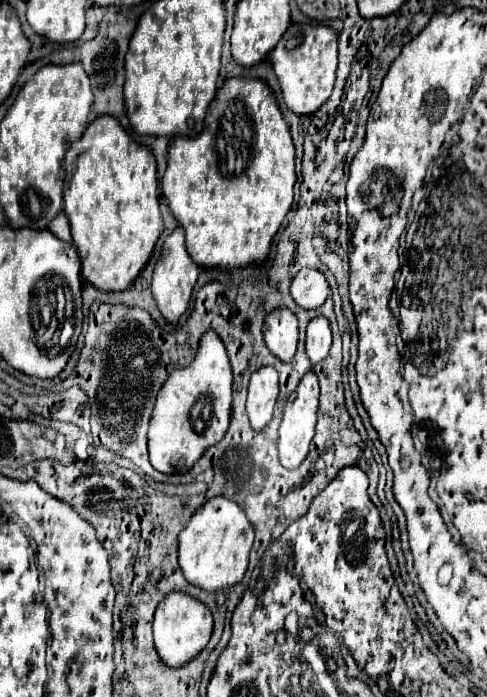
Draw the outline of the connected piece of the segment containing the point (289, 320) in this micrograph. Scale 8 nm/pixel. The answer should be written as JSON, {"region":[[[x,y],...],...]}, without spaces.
{"region":[[[278,308],[264,320],[264,342],[282,362],[292,362],[298,348],[298,318],[288,308]]]}

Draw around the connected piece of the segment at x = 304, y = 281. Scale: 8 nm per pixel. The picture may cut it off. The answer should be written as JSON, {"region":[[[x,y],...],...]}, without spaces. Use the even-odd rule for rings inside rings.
{"region":[[[302,268],[294,276],[290,292],[292,292],[294,302],[300,308],[310,310],[310,308],[318,308],[318,306],[322,306],[326,302],[328,294],[330,294],[330,286],[328,286],[326,276],[320,270]]]}

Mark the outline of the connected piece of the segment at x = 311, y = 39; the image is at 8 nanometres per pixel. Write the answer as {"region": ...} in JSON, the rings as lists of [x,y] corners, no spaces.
{"region":[[[290,24],[278,48],[274,48],[272,66],[278,76],[286,106],[300,116],[314,114],[332,94],[338,66],[338,34],[334,28],[316,24]]]}

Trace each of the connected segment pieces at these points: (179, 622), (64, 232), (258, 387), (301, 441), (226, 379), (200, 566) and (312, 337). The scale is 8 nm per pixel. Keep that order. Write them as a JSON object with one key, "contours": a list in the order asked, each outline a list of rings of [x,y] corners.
{"contours":[[[[172,592],[170,596],[166,596],[166,600],[158,604],[154,614],[154,644],[162,662],[172,668],[186,666],[206,648],[212,636],[212,626],[212,612],[200,600],[182,592]]],[[[60,212],[60,214],[58,214],[58,216],[48,224],[48,230],[50,230],[58,240],[72,244],[70,224],[68,224],[68,220],[66,220],[66,214],[64,214],[64,212]]],[[[272,366],[256,370],[250,378],[246,410],[254,430],[262,430],[274,414],[274,404],[278,400],[278,372]]],[[[308,372],[302,378],[302,384],[294,390],[294,394],[288,398],[286,408],[284,408],[284,420],[280,424],[280,440],[278,440],[278,456],[284,468],[294,470],[298,468],[306,456],[308,456],[308,446],[314,438],[314,428],[318,420],[318,396],[320,396],[320,386],[318,386],[318,376],[314,372]]],[[[206,332],[190,368],[178,368],[158,392],[154,416],[150,420],[148,450],[150,462],[164,474],[190,470],[202,454],[218,444],[230,424],[232,406],[232,368],[226,348],[216,332]]],[[[210,498],[180,532],[178,562],[190,584],[202,590],[220,590],[242,582],[248,568],[248,554],[254,542],[254,526],[244,510],[230,498]]],[[[318,316],[314,320],[310,320],[308,324],[308,332],[306,332],[306,352],[312,360],[312,364],[322,362],[332,346],[332,332],[330,332],[330,324],[328,318]]]]}

